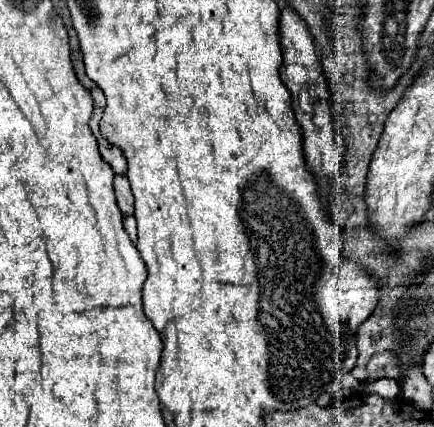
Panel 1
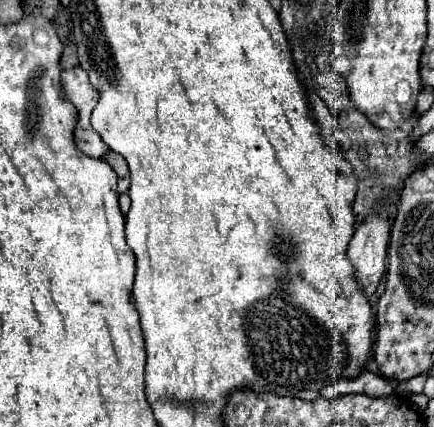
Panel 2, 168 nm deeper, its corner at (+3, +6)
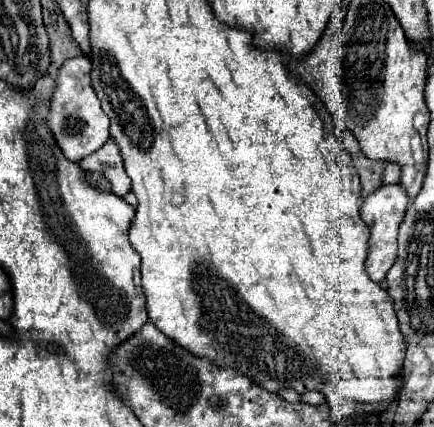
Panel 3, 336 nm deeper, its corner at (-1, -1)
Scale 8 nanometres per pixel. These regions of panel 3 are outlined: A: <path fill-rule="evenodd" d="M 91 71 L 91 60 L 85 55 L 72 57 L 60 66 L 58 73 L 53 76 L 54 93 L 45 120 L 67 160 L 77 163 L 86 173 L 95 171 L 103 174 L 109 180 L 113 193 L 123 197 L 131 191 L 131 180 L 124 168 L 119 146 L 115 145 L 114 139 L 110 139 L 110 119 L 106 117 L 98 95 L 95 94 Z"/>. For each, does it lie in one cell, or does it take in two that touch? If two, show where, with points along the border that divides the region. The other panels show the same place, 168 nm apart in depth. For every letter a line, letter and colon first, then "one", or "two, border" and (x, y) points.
A: two, border (109, 139), (91, 154), (76, 162)

